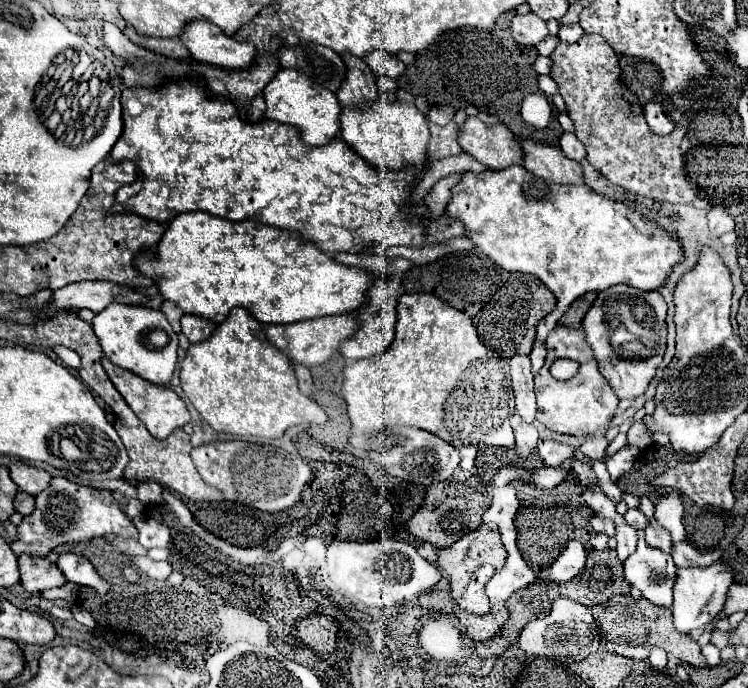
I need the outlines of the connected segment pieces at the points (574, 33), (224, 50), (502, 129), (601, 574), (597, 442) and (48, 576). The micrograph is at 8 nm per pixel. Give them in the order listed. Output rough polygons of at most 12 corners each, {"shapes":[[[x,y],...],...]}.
{"shapes":[[[578,24],[562,26],[558,38],[564,42],[578,40],[584,30]],[[196,20],[180,40],[196,60],[246,70],[256,46]],[[466,118],[458,144],[492,170],[520,164],[504,124]],[[594,554],[570,582],[548,590],[588,608],[614,596],[630,596],[622,566],[606,566]],[[590,438],[580,451],[594,461],[604,456],[609,441]],[[18,558],[28,592],[60,588],[64,574],[48,558]]]}

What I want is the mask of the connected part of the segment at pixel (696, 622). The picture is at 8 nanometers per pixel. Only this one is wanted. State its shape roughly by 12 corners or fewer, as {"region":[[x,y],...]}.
{"region":[[678,568],[674,626],[704,628],[724,606],[732,568]]}

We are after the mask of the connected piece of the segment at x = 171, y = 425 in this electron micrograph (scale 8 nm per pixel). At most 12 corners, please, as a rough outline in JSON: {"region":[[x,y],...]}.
{"region":[[102,366],[156,438],[190,422],[184,400],[114,366]]}

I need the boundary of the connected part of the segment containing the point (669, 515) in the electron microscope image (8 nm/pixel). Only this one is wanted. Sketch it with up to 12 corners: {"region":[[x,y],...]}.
{"region":[[662,496],[656,520],[672,532],[674,542],[688,542],[682,526],[680,496]]}

